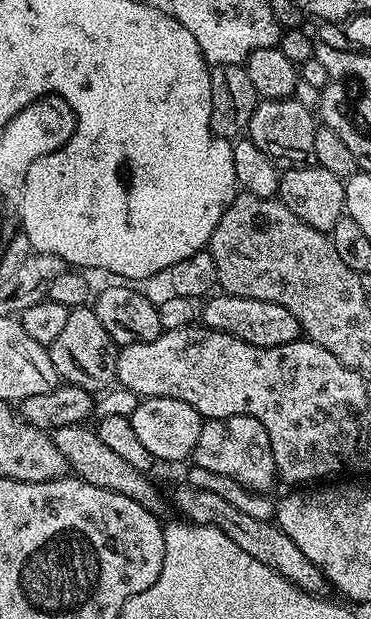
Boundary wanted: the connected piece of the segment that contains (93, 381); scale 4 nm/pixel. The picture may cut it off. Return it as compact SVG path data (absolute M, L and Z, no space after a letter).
M85 306L71 309L66 318L66 327L59 332L58 338L54 338L52 344L47 345L47 349L50 362L54 362L57 377L65 384L73 384L87 392L101 394L107 392L117 383L116 353L118 346L110 338L110 334L106 334L106 326L102 326L102 322L98 322L95 307Z

